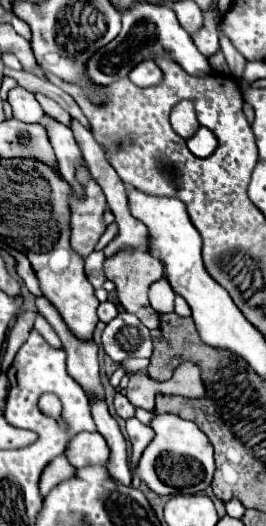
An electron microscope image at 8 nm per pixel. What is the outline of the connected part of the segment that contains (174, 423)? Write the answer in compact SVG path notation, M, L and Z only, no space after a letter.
M155 415L151 427L155 431L155 437L139 459L135 479L145 481L147 487L159 495L173 493L195 495L205 491L211 485L215 473L213 447L205 433L199 427L195 427L193 421L185 421L177 415Z

